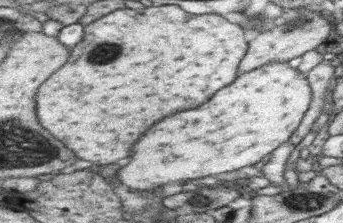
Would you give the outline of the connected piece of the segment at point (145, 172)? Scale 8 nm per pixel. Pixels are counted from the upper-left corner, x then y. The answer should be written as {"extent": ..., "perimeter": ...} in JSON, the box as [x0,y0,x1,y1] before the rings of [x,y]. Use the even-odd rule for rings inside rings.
{"extent":[121,62,313,191],"perimeter":[[[271,62],[259,67],[257,71],[249,71],[241,75],[237,83],[231,83],[229,87],[219,91],[209,103],[205,103],[205,107],[183,111],[157,123],[157,127],[153,127],[153,131],[149,131],[149,135],[145,135],[141,143],[137,143],[133,161],[121,169],[121,181],[131,189],[149,191],[167,183],[229,173],[247,165],[255,165],[259,161],[263,162],[278,147],[296,137],[296,131],[300,129],[312,99],[313,88],[309,78],[295,66],[291,67],[288,62]]]}

